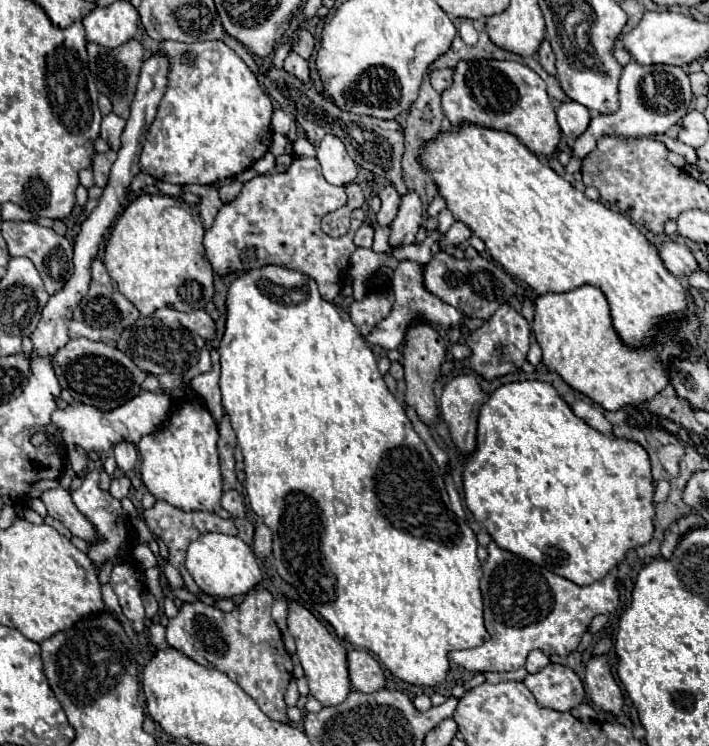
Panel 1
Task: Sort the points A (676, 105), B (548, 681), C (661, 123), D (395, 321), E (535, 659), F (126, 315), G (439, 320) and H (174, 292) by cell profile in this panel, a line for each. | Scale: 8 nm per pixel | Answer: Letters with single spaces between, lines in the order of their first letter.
A C
B
D G
E
F
H

